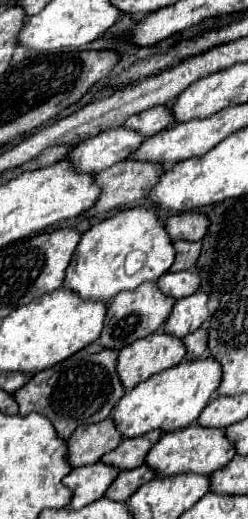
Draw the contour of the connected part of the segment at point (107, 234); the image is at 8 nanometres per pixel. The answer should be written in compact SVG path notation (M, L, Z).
M133 207L95 223L81 235L65 271L63 287L85 301L111 301L121 291L133 291L145 281L157 281L169 271L173 259L175 249L157 217L157 211L151 207Z

